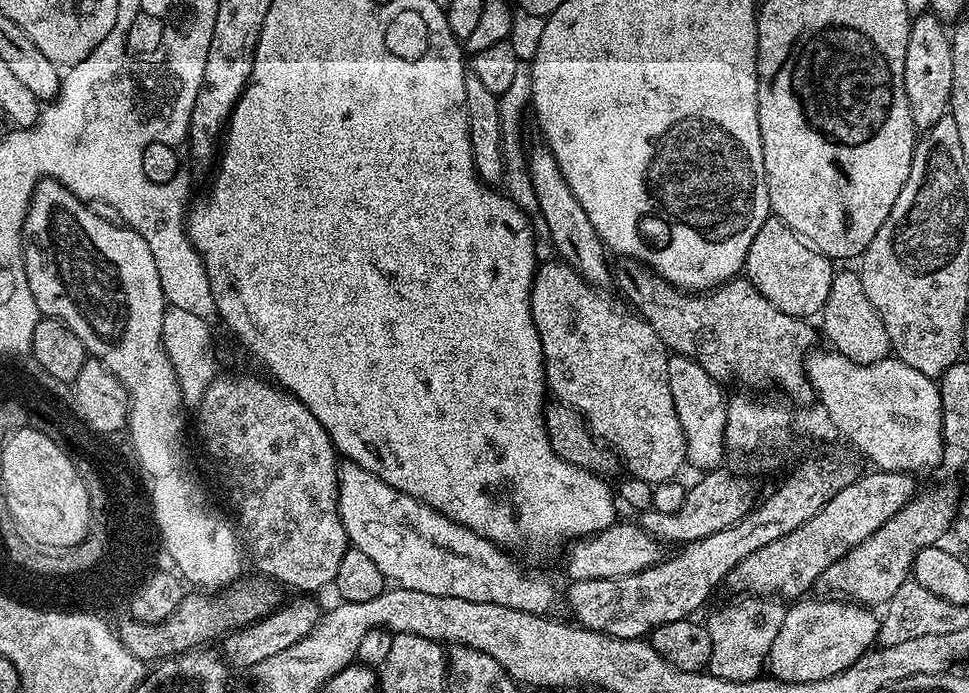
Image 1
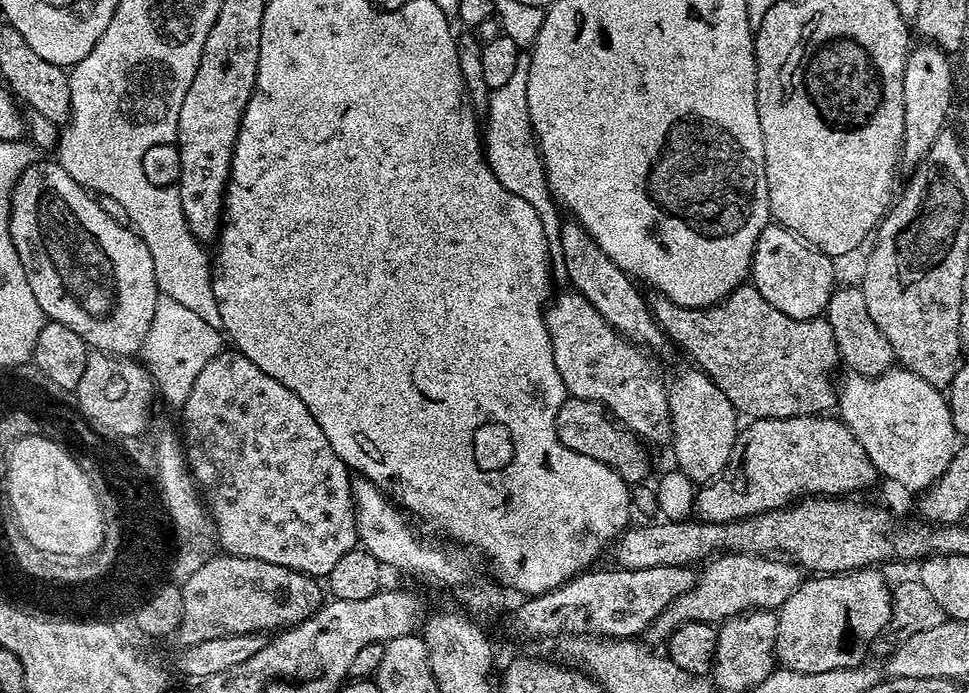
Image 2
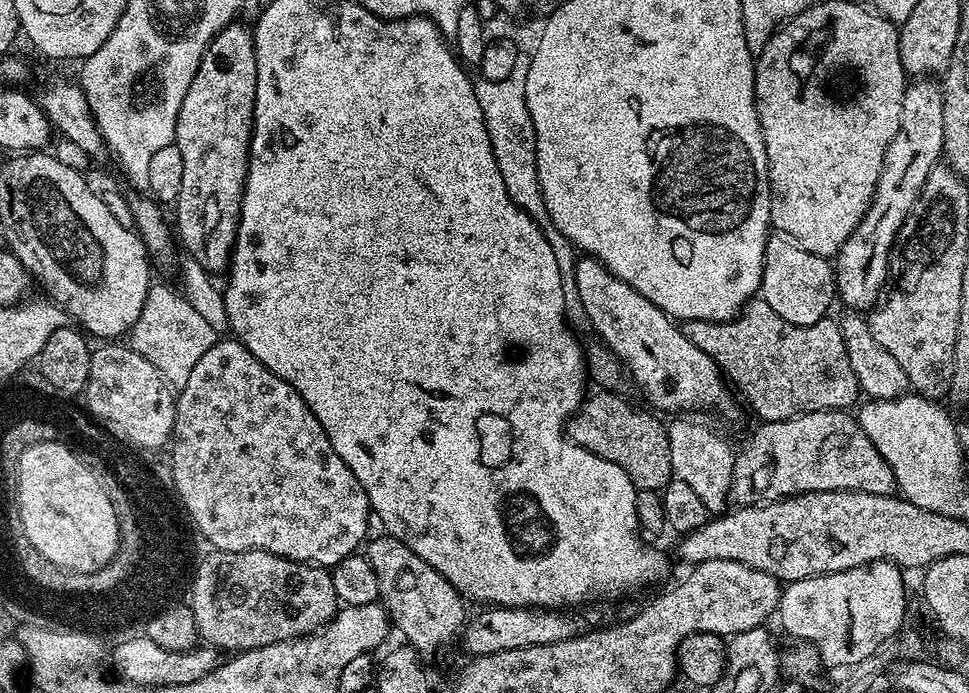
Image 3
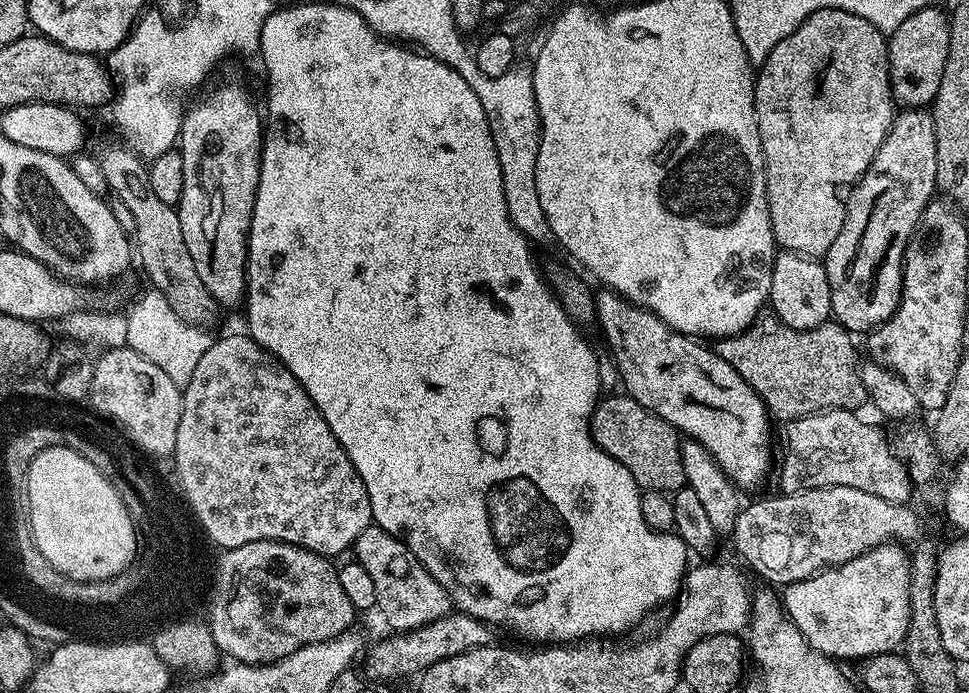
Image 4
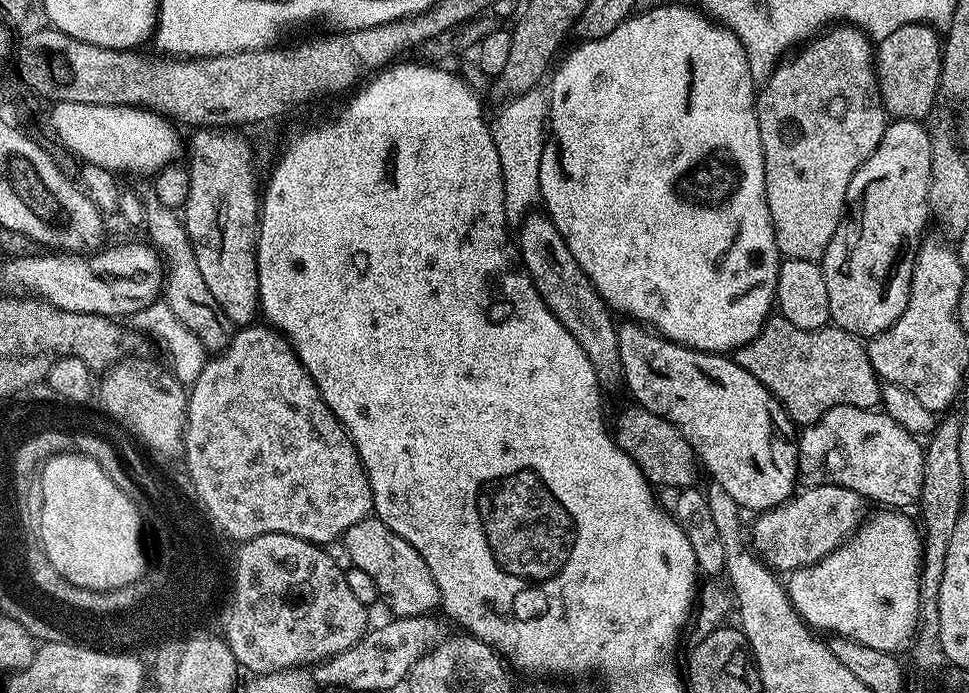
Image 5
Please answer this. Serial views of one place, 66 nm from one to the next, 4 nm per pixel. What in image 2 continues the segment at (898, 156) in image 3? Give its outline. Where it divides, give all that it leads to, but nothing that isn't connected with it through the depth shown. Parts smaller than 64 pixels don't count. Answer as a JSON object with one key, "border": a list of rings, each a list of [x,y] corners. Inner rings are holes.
{"border":[[[927,42],[913,47],[904,63],[902,90],[904,91],[904,145],[900,148],[900,159],[905,165],[917,166],[926,158],[928,151],[934,146],[934,140],[940,132],[945,131],[948,111],[952,108],[952,64],[949,53]]]}

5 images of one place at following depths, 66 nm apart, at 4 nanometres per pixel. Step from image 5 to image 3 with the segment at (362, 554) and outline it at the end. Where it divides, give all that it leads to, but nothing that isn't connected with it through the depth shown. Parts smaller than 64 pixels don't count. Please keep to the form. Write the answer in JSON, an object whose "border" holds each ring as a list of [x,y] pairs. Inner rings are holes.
{"border":[[[387,534],[371,540],[367,541],[366,555],[370,566],[374,566],[374,574],[378,574],[379,603],[387,608],[388,619],[395,631],[397,628],[408,639],[405,641],[424,658],[446,647],[455,636],[457,639],[466,623],[466,600],[459,590],[400,540]]]}

